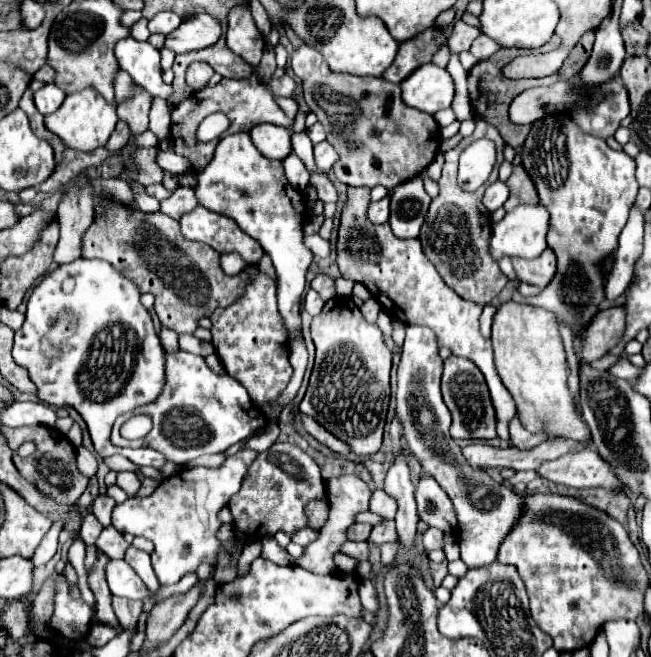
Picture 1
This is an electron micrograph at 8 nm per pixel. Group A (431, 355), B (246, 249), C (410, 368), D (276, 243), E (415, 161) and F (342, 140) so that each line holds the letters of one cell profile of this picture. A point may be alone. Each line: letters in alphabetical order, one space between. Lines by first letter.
A C
B
D
E F

